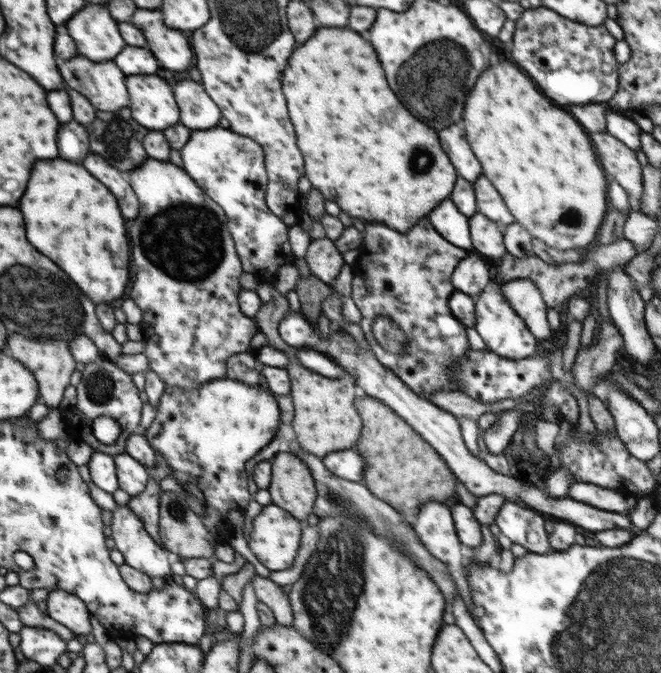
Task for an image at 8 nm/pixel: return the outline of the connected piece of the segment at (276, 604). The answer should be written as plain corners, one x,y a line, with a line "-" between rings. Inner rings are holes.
255,574
255,578
252,580
254,593
256,593
259,602
263,602
273,610
276,623
280,626
291,626
294,616
288,594
278,584
270,579
261,578
258,574

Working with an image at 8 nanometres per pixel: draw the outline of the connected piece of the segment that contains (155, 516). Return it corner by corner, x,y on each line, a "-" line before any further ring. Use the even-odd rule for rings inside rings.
152,477
148,488
143,493
133,496
127,505
144,522
151,538
157,540
160,544
159,504
161,494
160,482

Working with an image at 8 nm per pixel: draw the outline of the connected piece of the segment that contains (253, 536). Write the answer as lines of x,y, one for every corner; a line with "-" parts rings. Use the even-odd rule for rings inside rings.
270,503
254,518
254,530
250,534
248,545
256,558
270,571
286,571
294,564
294,558
301,544
304,523
293,518
286,510

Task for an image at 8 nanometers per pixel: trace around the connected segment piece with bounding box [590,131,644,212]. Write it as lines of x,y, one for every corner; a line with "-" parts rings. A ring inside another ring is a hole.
607,131
590,134
600,164
607,178
614,179
627,193
631,211
640,211
642,199
642,170
636,158
636,151
628,148

